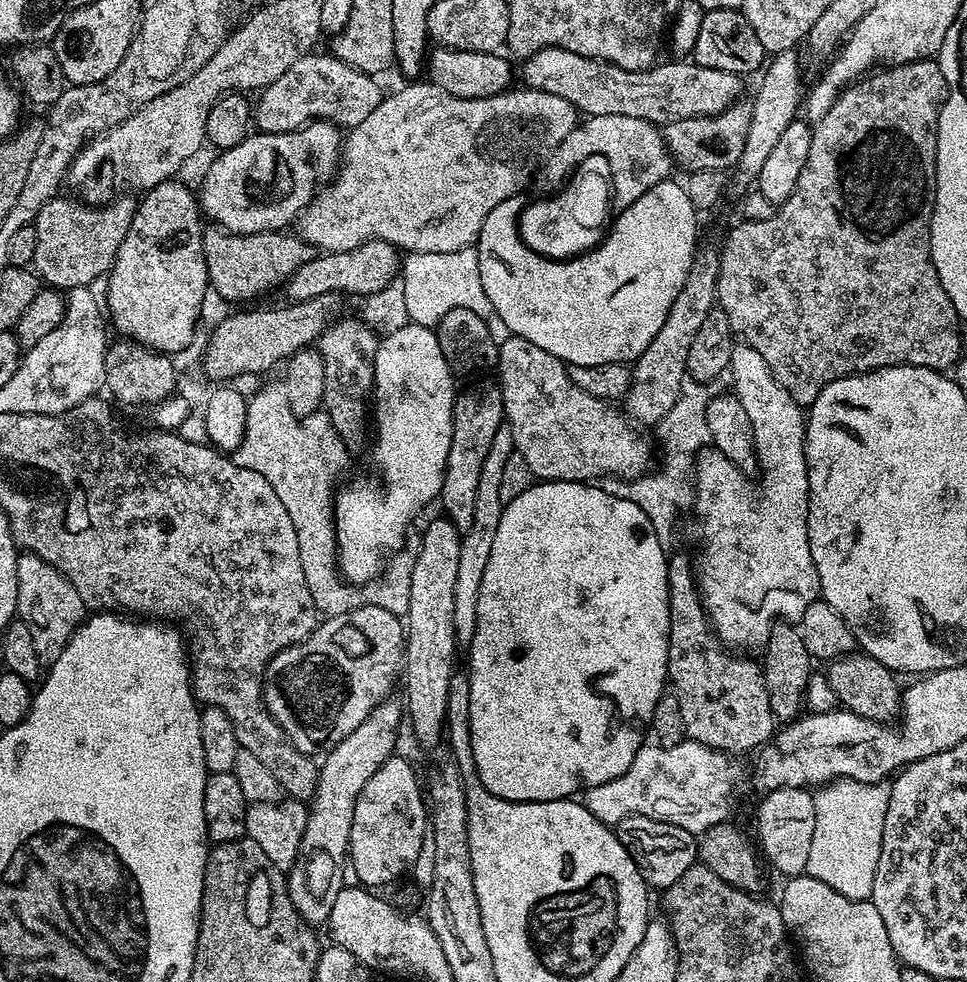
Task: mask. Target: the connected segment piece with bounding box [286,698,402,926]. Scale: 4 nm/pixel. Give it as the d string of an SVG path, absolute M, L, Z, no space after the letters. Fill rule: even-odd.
M392 698L381 700L354 734L328 749L323 757L324 764L322 760L319 765L300 850L286 872L290 902L294 902L294 910L298 910L307 924L327 925L334 898L338 898L345 887L342 870L344 861L350 856L348 843L354 826L356 803L366 782L370 782L370 778L374 778L377 770L397 751L396 731L400 728L400 720L402 724L402 708L397 704Z

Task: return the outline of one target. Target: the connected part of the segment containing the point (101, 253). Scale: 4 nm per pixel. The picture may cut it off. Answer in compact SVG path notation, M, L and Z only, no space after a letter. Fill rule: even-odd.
M55 198L46 201L38 211L34 227L36 229L36 245L32 264L42 277L45 285L57 290L83 288L95 285L95 280L112 271L112 263L118 254L118 246L122 246L122 238L126 238L126 230L130 230L132 213L136 211L137 201L116 200L105 208L87 208L84 204L75 204L72 200Z

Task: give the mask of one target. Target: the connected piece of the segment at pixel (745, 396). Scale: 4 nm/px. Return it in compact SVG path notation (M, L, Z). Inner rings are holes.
M743 342L735 345L729 371L730 377L736 381L735 395L752 421L758 479L745 476L715 447L708 446L696 453L694 499L691 501L692 532L700 549L694 555L694 575L704 613L720 643L732 650L760 650L767 642L773 624L800 621L802 614L806 614L806 606L820 596L820 579L810 554L808 537L808 467L804 453L806 412L794 402L794 398L790 398L790 394L786 394L784 387L772 376L770 366L766 366L766 358L762 358L753 347Z

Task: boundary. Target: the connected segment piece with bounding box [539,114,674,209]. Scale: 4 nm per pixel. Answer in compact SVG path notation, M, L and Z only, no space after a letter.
M606 114L581 119L576 128L566 134L564 141L551 149L550 155L539 169L541 182L552 188L548 190L559 189L591 155L601 155L609 162L614 200L621 209L638 202L638 198L642 198L642 194L646 194L650 186L658 186L658 182L669 179L674 172L672 155L664 145L664 133L657 125L642 118Z

